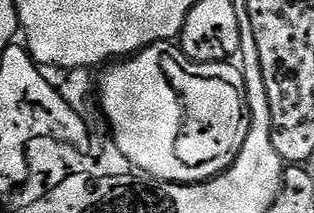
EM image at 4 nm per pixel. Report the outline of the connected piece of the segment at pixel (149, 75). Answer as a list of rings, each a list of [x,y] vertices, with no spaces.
[[[160,43],[150,45],[148,49],[143,49],[140,53],[126,58],[122,63],[116,64],[114,68],[109,67],[106,72],[106,81],[103,81],[103,93],[107,102],[106,114],[111,121],[111,136],[114,137],[116,145],[122,146],[122,152],[129,163],[144,171],[152,180],[167,181],[171,184],[199,184],[200,181],[211,180],[212,177],[225,172],[235,162],[241,147],[246,142],[246,137],[250,134],[251,121],[251,109],[247,106],[244,78],[242,72],[236,66],[234,69],[233,66],[234,64],[231,63],[203,65],[199,61],[191,61],[187,57],[177,55],[174,44]]]

